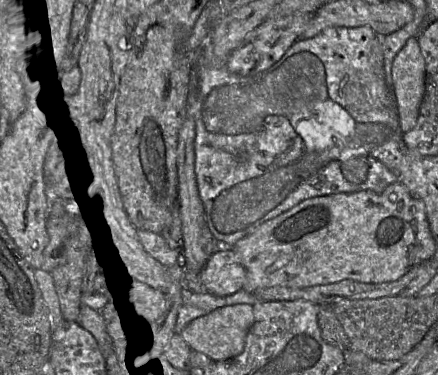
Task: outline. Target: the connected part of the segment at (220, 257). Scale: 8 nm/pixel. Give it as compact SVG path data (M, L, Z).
M232 250L218 251L208 257L200 273L200 288L215 296L232 295L243 288L246 271Z

